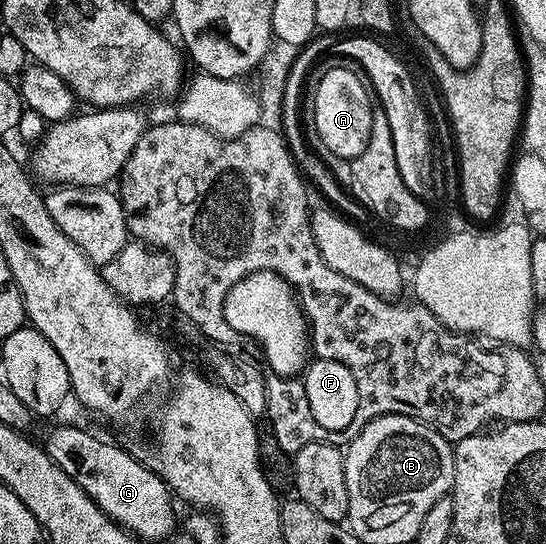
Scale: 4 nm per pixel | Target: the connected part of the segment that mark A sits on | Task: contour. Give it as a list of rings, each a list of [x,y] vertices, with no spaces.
[[[337,67],[314,82],[313,96],[317,132],[328,145],[329,151],[348,159],[361,155],[361,151],[365,151],[365,143],[369,143],[369,130],[373,124],[370,96],[365,93],[361,79],[351,71]]]

